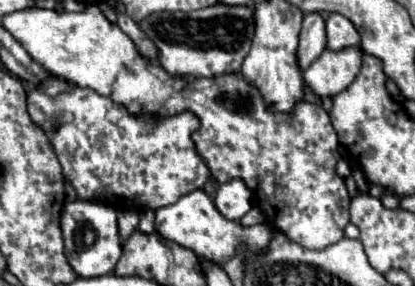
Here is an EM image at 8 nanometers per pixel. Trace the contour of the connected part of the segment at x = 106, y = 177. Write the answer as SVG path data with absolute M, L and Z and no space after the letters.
M51 77L43 85L35 87L27 95L27 109L31 115L33 101L37 97L37 125L45 129L57 159L63 167L65 179L75 187L79 199L85 201L103 201L111 203L113 209L159 209L165 205L175 203L179 197L203 189L203 185L211 179L207 165L197 155L195 145L191 141L193 129L197 129L199 121L193 113L181 113L175 117L159 119L153 123L147 117L133 117L127 113L125 107L109 101L109 97L103 97L95 93L93 89L77 87L65 79Z

